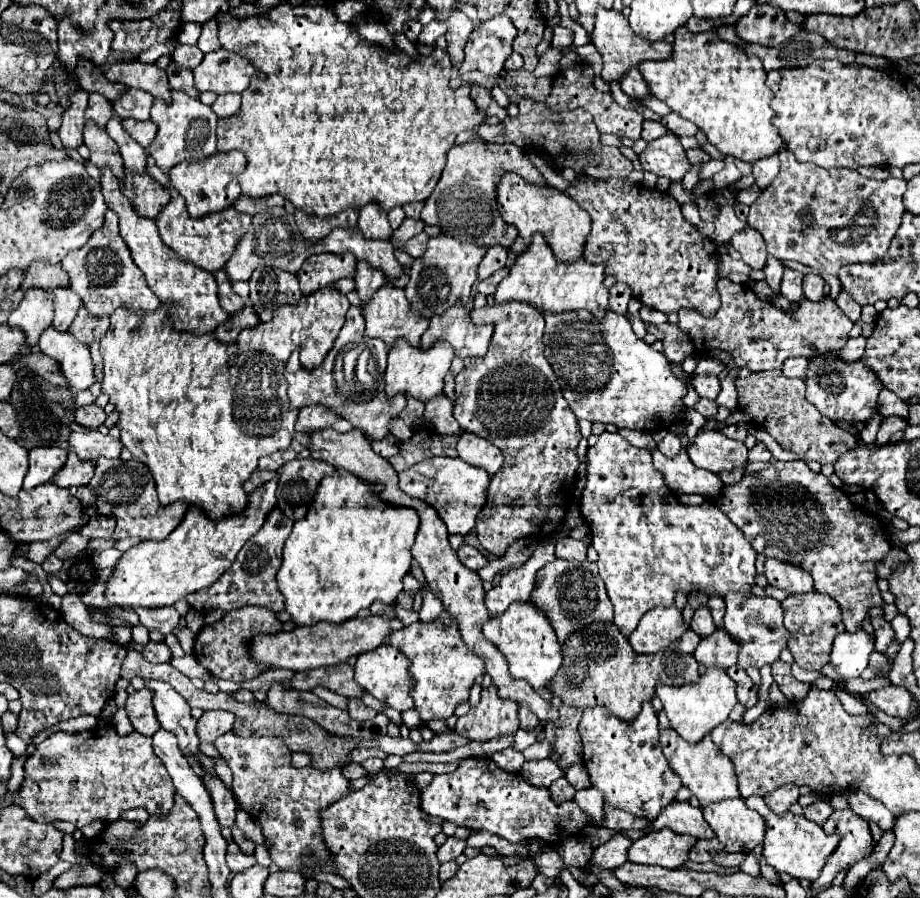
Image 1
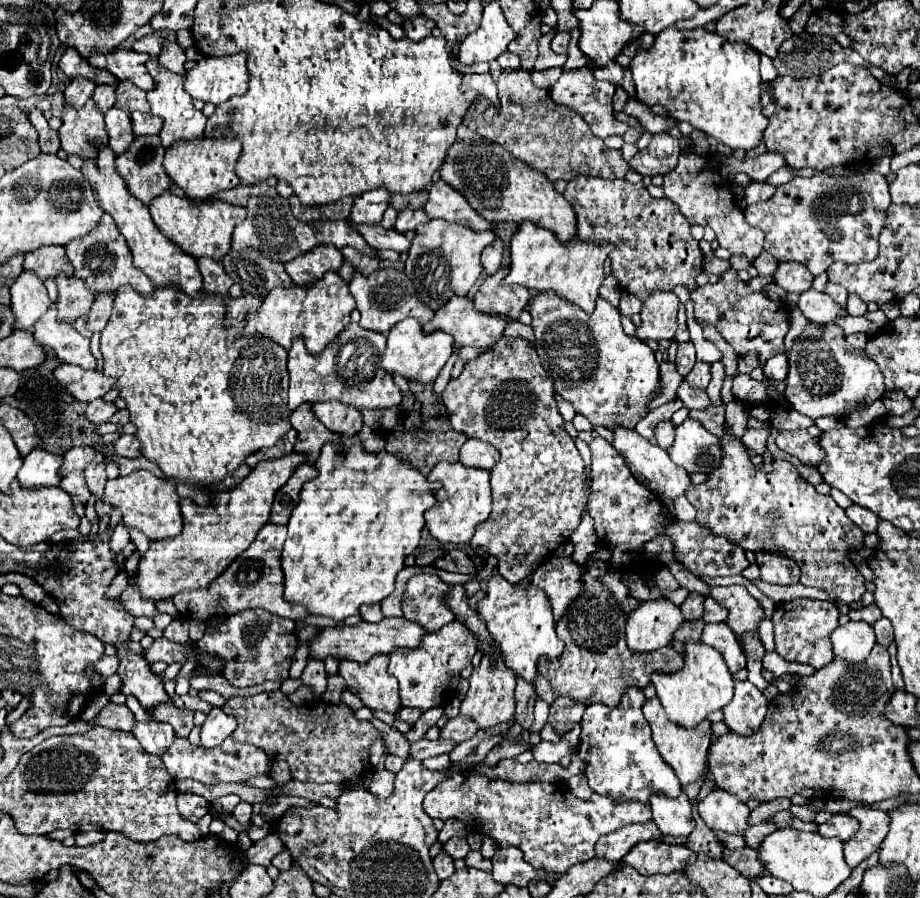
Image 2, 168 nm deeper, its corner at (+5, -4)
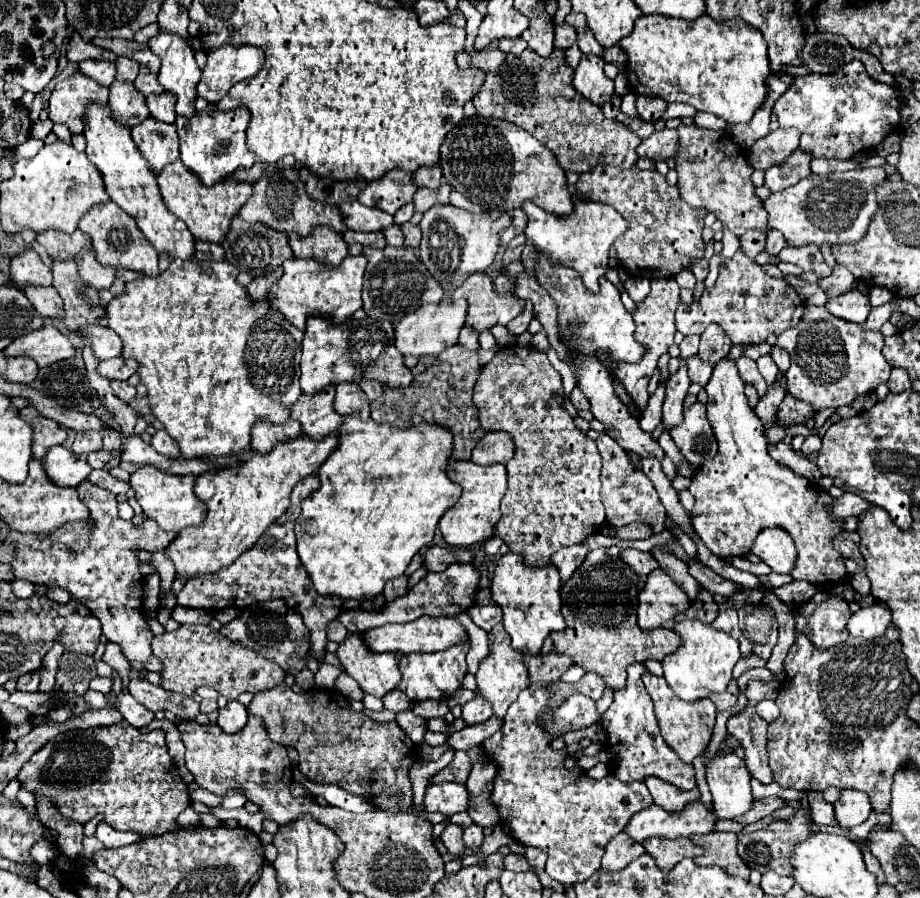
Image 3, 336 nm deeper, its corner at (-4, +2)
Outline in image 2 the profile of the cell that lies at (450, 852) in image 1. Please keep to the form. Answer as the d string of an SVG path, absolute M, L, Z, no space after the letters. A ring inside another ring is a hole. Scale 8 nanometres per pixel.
M452 837L450 841L446 841L442 845L442 851L448 853L452 859L464 859L466 853L470 851L470 847L468 847L468 843L466 843L464 837Z

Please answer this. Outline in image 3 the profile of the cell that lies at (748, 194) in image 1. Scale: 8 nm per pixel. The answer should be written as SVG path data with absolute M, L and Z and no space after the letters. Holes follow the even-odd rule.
M803 149L793 151L793 155L789 155L783 163L769 167L765 171L765 185L775 193L775 191L783 191L783 189L799 183L801 179L805 179L811 173L811 169L809 169L811 159L813 157L807 155Z

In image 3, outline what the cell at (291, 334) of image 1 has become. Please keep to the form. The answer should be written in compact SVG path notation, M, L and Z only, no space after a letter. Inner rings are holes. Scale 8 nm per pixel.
M347 255L337 267L319 263L315 259L289 259L287 263L283 263L283 275L277 281L271 305L301 331L305 329L307 317L313 315L325 315L331 317L333 323L343 323L351 317L351 313L361 309L361 285L365 265L365 255Z

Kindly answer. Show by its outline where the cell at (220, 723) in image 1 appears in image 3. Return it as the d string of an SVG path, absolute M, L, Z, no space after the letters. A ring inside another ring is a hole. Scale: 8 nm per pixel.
M229 701L227 707L219 709L217 725L225 733L237 733L243 729L245 723L247 723L247 709L239 701Z

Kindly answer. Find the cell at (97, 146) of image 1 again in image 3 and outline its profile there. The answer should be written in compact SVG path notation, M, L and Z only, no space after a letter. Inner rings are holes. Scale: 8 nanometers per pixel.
M81 71L59 81L49 97L49 119L65 123L71 133L83 131L83 113L89 103L107 103L109 89L85 77Z

